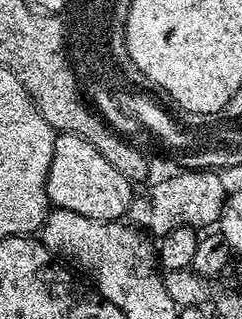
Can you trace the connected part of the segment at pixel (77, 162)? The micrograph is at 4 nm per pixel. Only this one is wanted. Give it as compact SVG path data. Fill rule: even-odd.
M58 133L54 138L54 150L52 151L52 163L46 176L46 200L54 209L64 211L74 211L77 215L84 215L88 219L96 221L115 221L121 222L129 214L130 203L136 196L135 186L92 143L80 139L71 133Z

